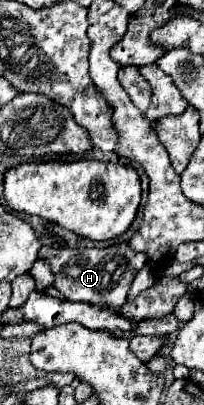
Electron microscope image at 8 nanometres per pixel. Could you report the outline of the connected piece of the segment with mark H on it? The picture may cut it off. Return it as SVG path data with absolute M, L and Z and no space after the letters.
M114 243L102 249L54 249L42 247L38 257L48 261L54 273L54 287L68 301L84 301L98 307L120 309L126 303L126 293L136 273L146 265L146 255L132 251L126 243Z

